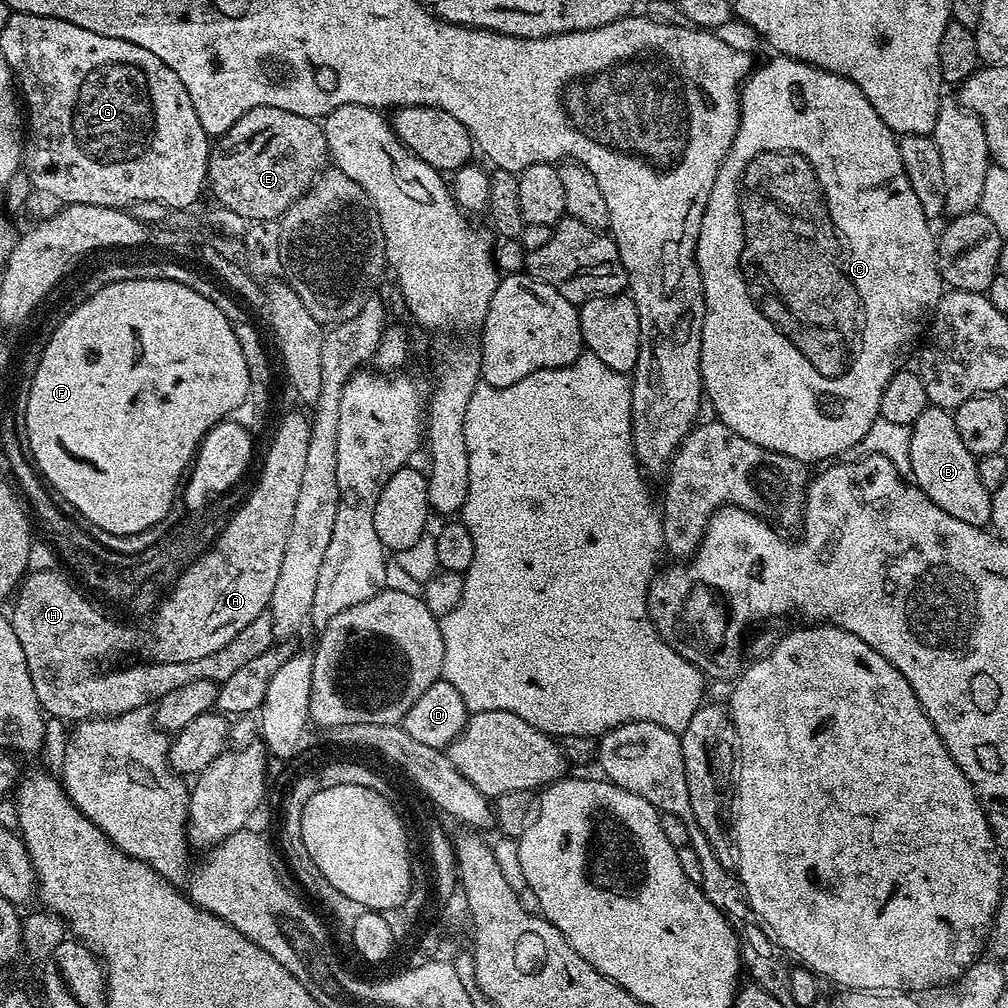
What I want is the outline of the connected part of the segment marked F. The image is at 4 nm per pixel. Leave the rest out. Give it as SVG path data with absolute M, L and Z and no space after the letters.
M120 281L103 286L98 294L87 298L77 309L67 313L44 340L44 344L45 350L33 376L25 414L31 461L37 473L69 509L77 508L93 529L110 534L138 534L154 526L154 522L162 522L162 518L173 511L172 499L175 496L177 499L182 477L189 471L204 436L220 421L227 421L247 396L247 364L239 340L235 337L234 325L226 318L226 314L222 314L222 310L218 310L218 306L214 306L214 302L209 302L207 298L202 298L202 294L195 293L179 282Z

